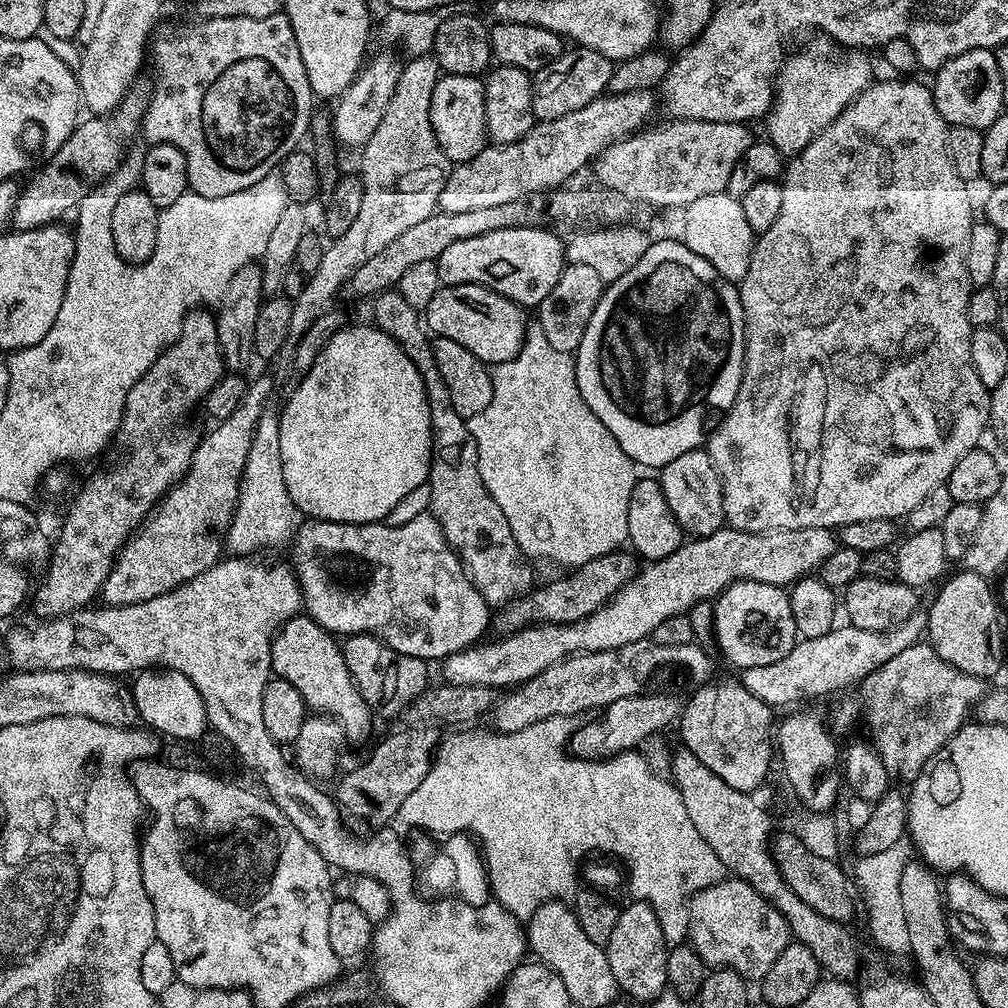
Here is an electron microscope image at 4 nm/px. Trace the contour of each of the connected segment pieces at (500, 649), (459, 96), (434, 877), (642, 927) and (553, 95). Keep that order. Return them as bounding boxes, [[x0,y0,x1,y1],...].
[[442,526,837,690],[430,75,489,165],[407,831,491,906],[606,900,669,1002],[532,47,614,121]]

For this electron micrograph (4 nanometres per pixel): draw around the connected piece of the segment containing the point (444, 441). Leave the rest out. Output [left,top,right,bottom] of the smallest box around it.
[371,290,534,606]

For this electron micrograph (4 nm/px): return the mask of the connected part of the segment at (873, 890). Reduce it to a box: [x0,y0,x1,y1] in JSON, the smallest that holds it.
[852,841,910,954]

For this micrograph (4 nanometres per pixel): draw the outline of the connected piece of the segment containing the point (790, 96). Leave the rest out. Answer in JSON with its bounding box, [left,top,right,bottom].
[766,50,873,158]

